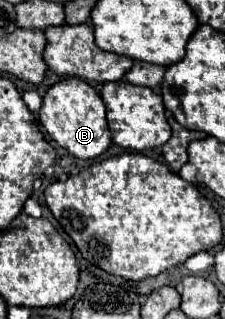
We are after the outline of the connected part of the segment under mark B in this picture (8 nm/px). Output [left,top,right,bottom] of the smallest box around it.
[38,77,110,159]

